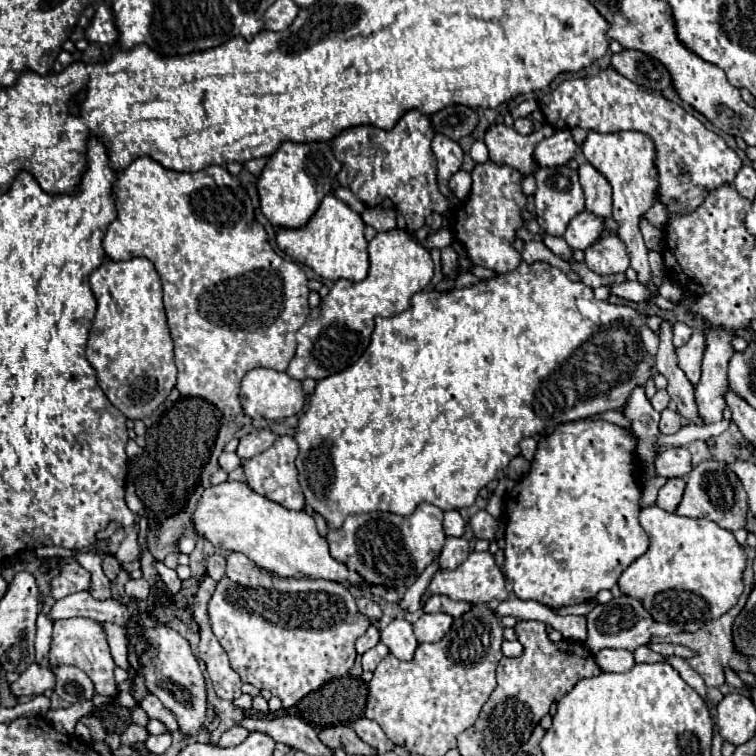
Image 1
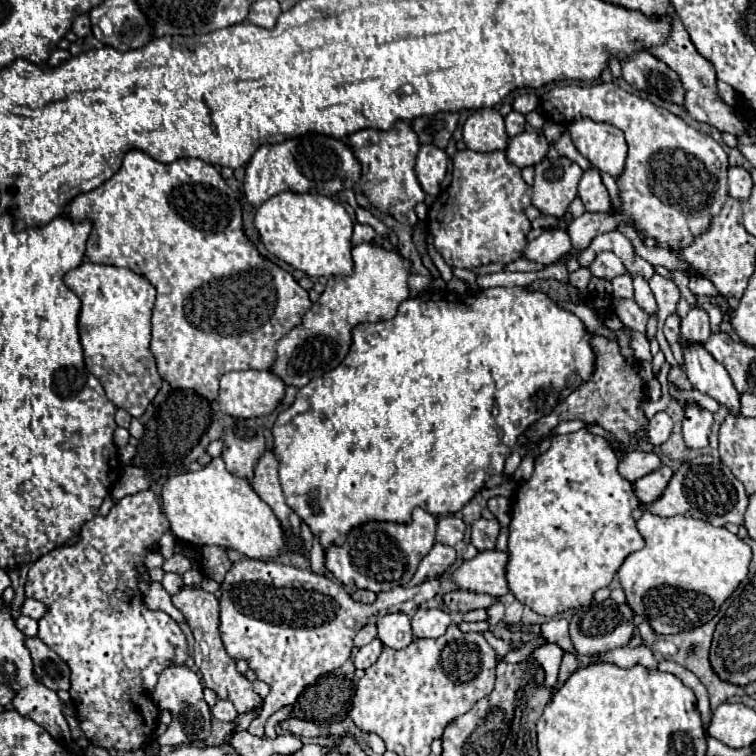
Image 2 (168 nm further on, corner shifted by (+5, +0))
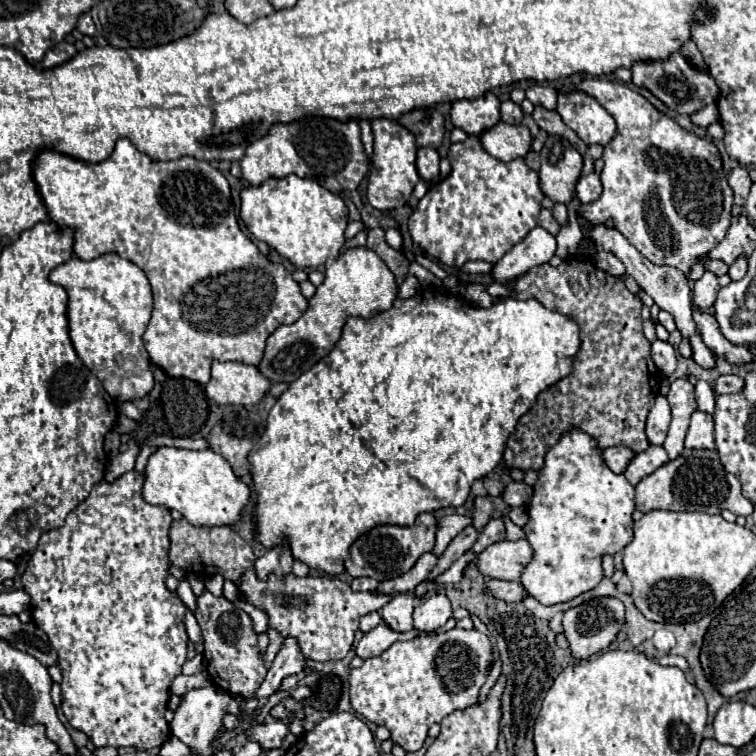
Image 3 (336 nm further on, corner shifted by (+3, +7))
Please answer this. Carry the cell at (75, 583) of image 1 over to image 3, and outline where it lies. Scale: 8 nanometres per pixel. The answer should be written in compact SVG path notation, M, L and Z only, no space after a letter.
M132 470L126 472L124 476L120 476L114 484L108 482L100 482L92 488L90 496L68 514L66 522L62 528L58 530L50 530L46 532L40 542L36 552L32 554L26 572L22 574L22 584L24 590L30 594L32 602L30 602L30 612L32 618L36 622L36 626L40 630L46 632L46 636L50 638L52 646L58 652L58 668L62 670L62 710L64 716L68 718L70 726L76 730L82 730L92 742L94 746L134 746L138 750L152 750L162 746L168 738L170 738L170 728L168 722L164 720L164 712L166 712L166 702L170 696L170 682L182 672L182 666L186 662L186 646L188 646L188 634L184 628L184 612L186 606L182 604L182 600L174 594L168 592L164 586L164 578L168 576L168 530L172 524L172 516L170 510L164 506L152 506L148 504L142 496L140 496L140 488L144 486L144 474Z

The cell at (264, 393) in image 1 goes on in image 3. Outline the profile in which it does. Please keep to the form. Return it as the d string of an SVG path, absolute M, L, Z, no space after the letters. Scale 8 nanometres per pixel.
M214 362L212 378L206 386L206 396L216 404L250 406L250 404L258 404L268 390L270 390L270 380L264 380L264 376L260 376L260 370L256 366L248 366L240 362Z

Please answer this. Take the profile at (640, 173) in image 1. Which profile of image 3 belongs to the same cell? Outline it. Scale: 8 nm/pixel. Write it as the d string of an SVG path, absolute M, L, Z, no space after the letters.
M584 92L560 94L556 112L562 116L564 124L570 126L588 146L606 146L616 136L614 118L598 104L596 98Z

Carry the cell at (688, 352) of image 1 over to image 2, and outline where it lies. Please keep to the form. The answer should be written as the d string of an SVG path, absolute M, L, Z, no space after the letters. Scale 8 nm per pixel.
M692 307L690 313L682 319L682 335L680 341L694 341L704 343L710 337L710 321L708 313L700 307Z

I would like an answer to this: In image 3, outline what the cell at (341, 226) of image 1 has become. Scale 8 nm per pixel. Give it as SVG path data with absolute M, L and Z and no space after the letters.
M296 174L280 180L270 178L256 188L244 188L240 216L250 234L300 268L318 268L328 260L336 260L346 242L344 230L348 224L348 212L344 200L316 180L300 178Z

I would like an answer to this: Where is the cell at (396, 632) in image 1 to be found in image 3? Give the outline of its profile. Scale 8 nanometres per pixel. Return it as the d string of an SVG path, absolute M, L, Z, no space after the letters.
M406 592L396 594L382 610L380 616L386 626L390 626L396 632L408 632L412 630L412 610L414 610L414 598Z

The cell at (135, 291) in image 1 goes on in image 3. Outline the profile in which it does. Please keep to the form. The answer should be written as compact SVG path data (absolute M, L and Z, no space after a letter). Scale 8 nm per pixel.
M102 254L94 260L80 260L72 256L66 264L60 264L50 272L50 280L60 284L68 292L68 324L70 324L70 338L74 344L76 354L80 360L96 374L102 382L104 390L120 402L130 402L136 398L144 398L154 388L154 376L150 370L150 356L144 348L142 336L148 328L150 312L152 312L152 286L136 264L130 260L120 258L118 254Z

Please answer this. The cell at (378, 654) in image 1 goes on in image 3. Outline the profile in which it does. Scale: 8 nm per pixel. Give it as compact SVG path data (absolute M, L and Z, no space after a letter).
M380 624L374 630L364 634L364 638L356 646L356 654L364 660L374 658L374 656L380 656L384 650L388 650L396 640L411 640L421 636L422 633L415 628L405 633L394 632L386 624Z

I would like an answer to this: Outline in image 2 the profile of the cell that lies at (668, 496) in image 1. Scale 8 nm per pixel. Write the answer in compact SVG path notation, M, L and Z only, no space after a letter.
M662 465L660 469L656 469L656 471L640 477L638 481L634 481L634 493L636 493L636 497L642 503L652 503L654 499L658 499L658 495L662 495L662 491L664 491L666 483L670 481L672 473L674 471L670 467Z

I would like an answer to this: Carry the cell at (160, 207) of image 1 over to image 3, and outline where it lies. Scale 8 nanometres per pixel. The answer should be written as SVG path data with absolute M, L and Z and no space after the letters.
M120 138L116 142L116 148L112 152L112 156L100 164L86 164L74 158L68 158L60 152L54 150L44 150L38 154L36 162L34 162L34 178L40 190L40 196L48 208L50 220L62 226L70 226L76 230L74 234L74 254L82 260L94 260L102 254L108 252L116 252L118 256L134 262L136 266L140 266L150 284L152 284L152 294L154 294L154 310L152 310L152 320L144 332L144 346L152 358L152 362L156 366L160 366L162 370L166 370L170 376L174 378L188 378L194 380L198 384L208 384L210 380L210 368L212 368L212 360L220 360L220 362L244 362L244 364L252 364L258 366L262 356L264 356L264 348L266 348L266 338L278 328L278 326L288 326L294 324L308 308L308 300L304 298L304 294L300 292L298 282L292 278L292 274L282 266L282 264L274 264L270 262L264 254L260 254L260 250L252 244L252 240L248 236L244 236L244 232L238 228L238 220L236 220L236 212L234 212L234 204L232 204L232 196L230 196L230 186L228 180L222 176L220 170L216 170L214 166L210 166L208 162L196 160L192 156L184 156L178 160L152 160L150 156L146 156L144 152L140 152L128 138Z

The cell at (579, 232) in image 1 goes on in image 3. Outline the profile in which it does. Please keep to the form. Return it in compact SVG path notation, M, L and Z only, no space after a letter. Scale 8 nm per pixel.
M536 226L500 262L494 264L492 274L494 274L496 282L506 282L510 278L516 278L516 276L528 272L534 266L550 262L554 252L556 252L556 238L550 232L546 232L544 228Z

